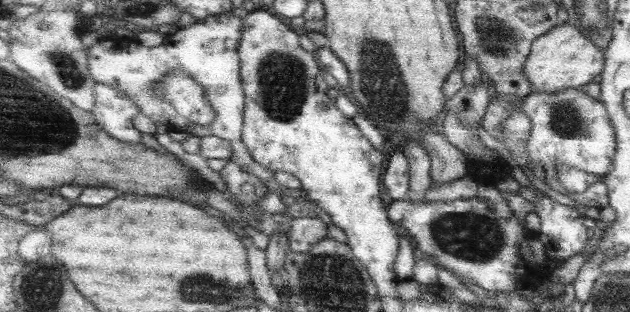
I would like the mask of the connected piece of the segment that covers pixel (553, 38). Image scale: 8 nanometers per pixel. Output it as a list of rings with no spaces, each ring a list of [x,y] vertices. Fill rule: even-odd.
[[[561,23],[549,35],[537,39],[533,43],[533,53],[529,55],[529,63],[525,65],[527,79],[533,85],[535,93],[565,93],[567,89],[581,89],[603,73],[605,69],[605,51],[593,43],[593,39],[583,31],[583,27],[575,27]]]

